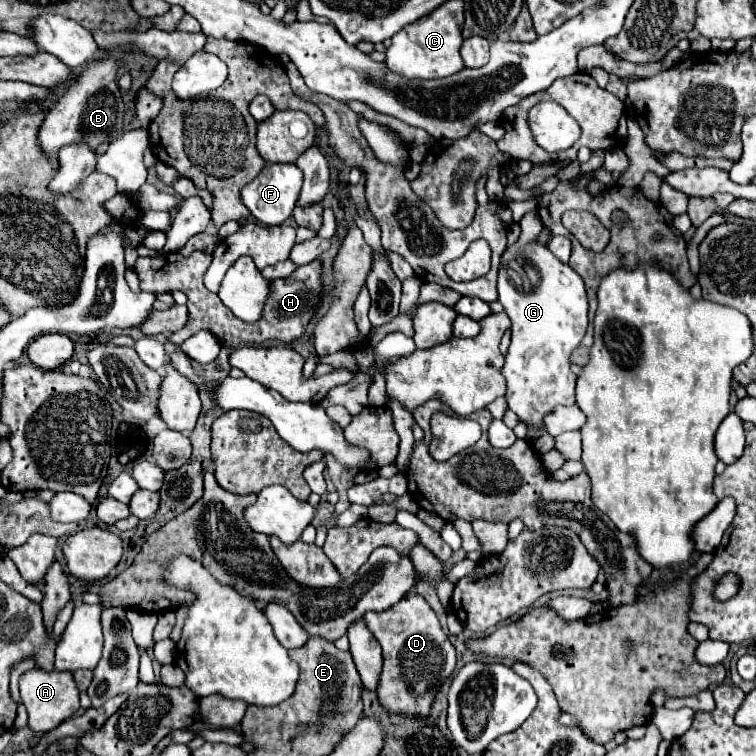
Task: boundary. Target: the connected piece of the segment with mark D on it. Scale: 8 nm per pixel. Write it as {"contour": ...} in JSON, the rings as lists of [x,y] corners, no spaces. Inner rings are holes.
{"contour":[[[421,594],[399,600],[389,610],[363,616],[367,628],[383,648],[383,672],[377,688],[381,706],[397,716],[429,716],[441,684],[455,672],[455,648],[443,632],[437,614]]]}

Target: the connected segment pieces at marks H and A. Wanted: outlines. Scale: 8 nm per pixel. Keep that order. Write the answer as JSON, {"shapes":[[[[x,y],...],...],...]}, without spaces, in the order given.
{"shapes":[[[[161,252],[153,258],[137,258],[135,272],[141,280],[141,290],[151,292],[151,294],[181,290],[189,298],[189,302],[187,302],[187,308],[189,308],[187,326],[169,336],[169,340],[175,344],[183,344],[189,336],[193,336],[199,330],[213,332],[217,336],[217,340],[229,348],[237,348],[239,344],[267,344],[273,340],[281,342],[281,344],[291,344],[305,334],[309,320],[315,316],[317,308],[321,306],[323,264],[319,258],[307,266],[297,268],[287,278],[271,280],[271,284],[269,284],[271,292],[269,292],[269,298],[265,302],[263,316],[257,322],[239,320],[237,316],[233,316],[233,312],[221,302],[221,298],[215,292],[209,292],[205,288],[203,274],[207,272],[209,264],[211,264],[211,256],[207,256],[203,252],[193,252],[191,256],[183,256],[179,252],[169,252],[169,254]]],[[[41,668],[27,670],[19,678],[19,690],[21,690],[23,704],[27,708],[27,714],[29,714],[29,728],[37,734],[45,734],[45,732],[57,728],[57,724],[65,722],[81,708],[79,690],[75,686],[71,672],[59,672],[59,670],[47,672]]]]}

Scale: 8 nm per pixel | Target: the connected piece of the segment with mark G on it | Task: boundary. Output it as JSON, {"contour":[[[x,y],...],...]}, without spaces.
{"contour":[[[535,210],[527,212],[521,222],[521,236],[515,242],[515,246],[507,248],[501,258],[499,268],[499,302],[503,304],[507,316],[511,318],[511,346],[505,354],[505,366],[501,368],[505,380],[507,380],[507,392],[505,400],[509,408],[519,416],[519,422],[523,422],[529,428],[543,428],[543,418],[549,414],[555,406],[569,406],[575,404],[575,382],[577,376],[571,372],[571,354],[583,340],[587,332],[587,294],[581,276],[567,264],[559,262],[549,248],[537,244],[537,236],[543,228],[541,218]]]}

